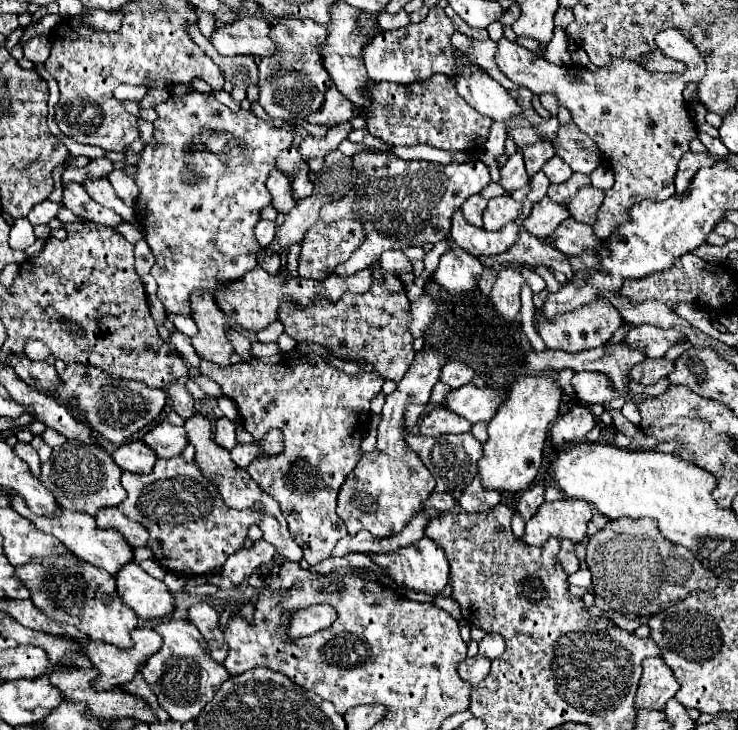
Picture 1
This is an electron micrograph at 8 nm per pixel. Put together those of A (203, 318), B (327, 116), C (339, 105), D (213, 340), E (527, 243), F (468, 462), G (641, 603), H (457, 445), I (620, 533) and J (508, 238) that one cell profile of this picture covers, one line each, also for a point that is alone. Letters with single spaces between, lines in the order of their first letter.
A D
B C
E
F H
G I
J

